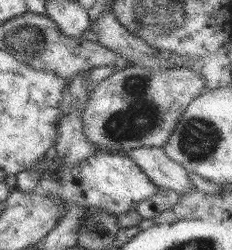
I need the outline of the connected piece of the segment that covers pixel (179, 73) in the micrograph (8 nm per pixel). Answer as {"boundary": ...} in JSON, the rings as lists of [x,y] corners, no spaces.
{"boundary":[[[129,66],[111,74],[91,92],[91,98],[83,113],[85,136],[106,152],[120,152],[137,147],[162,148],[172,132],[188,112],[190,102],[206,88],[206,80],[198,72],[186,67],[174,67],[166,71],[151,72],[142,66]]]}

